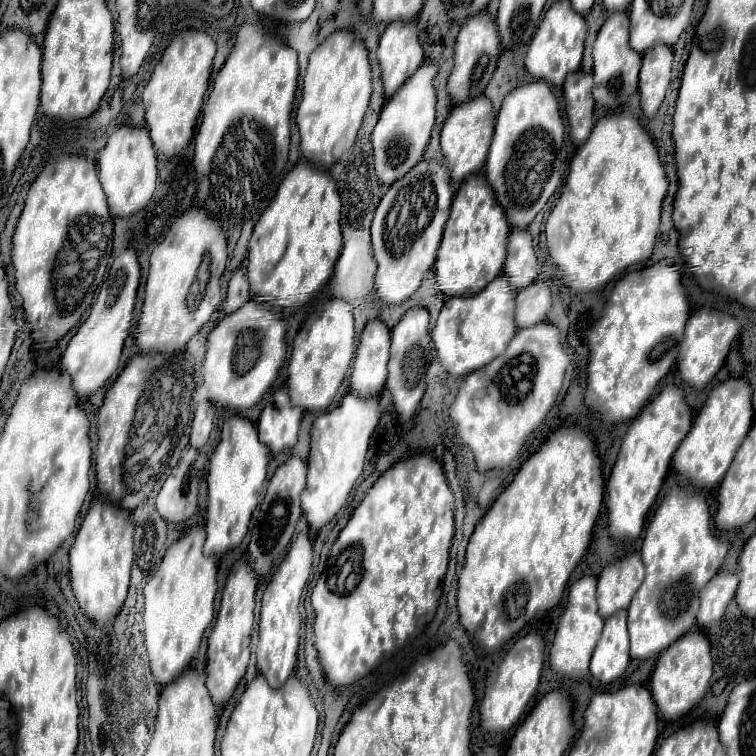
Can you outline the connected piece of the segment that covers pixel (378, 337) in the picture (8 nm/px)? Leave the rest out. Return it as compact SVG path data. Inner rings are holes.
M369 321L361 333L351 371L351 389L359 395L379 395L387 379L389 327L381 321Z

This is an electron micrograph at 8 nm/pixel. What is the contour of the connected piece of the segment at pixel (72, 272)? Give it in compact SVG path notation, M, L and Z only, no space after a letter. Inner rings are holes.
M61 155L49 159L43 171L29 187L25 207L13 235L15 287L21 295L27 321L35 325L39 331L43 331L47 347L51 347L69 329L73 329L91 307L111 259L111 239L113 219L99 183L97 167L79 155Z

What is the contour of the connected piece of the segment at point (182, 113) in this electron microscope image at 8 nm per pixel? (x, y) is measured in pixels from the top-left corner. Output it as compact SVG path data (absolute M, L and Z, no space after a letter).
M199 29L179 31L171 45L163 51L159 65L143 91L145 121L151 133L155 151L165 157L179 155L193 137L193 127L201 113L203 97L209 87L211 61L215 57L215 41Z

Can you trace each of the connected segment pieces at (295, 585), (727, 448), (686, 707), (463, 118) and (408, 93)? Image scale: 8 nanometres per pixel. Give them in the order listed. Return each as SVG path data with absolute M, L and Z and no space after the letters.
M313 531L299 533L291 547L271 575L267 589L261 597L261 615L259 615L259 647L257 647L257 669L267 679L271 687L281 687L285 679L293 673L297 663L297 647L299 647L299 631L301 631L301 613L299 613L299 599L303 587L311 573L311 559L313 559Z
M727 379L715 385L707 395L705 405L699 409L691 431L675 451L673 469L687 477L693 487L717 487L725 477L737 447L743 443L747 431L751 429L751 423L751 385L745 379Z
M691 631L691 633L683 635L681 639L677 639L677 643L673 643L673 647L667 647L659 655L655 671L651 675L651 683L649 683L653 701L655 701L661 717L667 721L675 721L675 719L683 717L687 711L691 711L703 699L703 695L709 687L711 675L713 675L711 645L703 633Z
M485 95L473 97L453 107L451 115L447 117L441 129L441 151L445 157L445 165L451 173L451 179L455 183L461 183L465 177L469 177L471 173L477 173L485 165L493 127L495 127L495 115L491 109L491 101Z
M423 61L423 65L415 71L413 77L409 77L399 91L387 99L379 121L371 133L373 143L373 157L375 157L375 175L381 183L391 185L393 181L401 179L411 167L421 161L425 147L431 137L431 129L435 125L435 75L439 67L431 61Z

